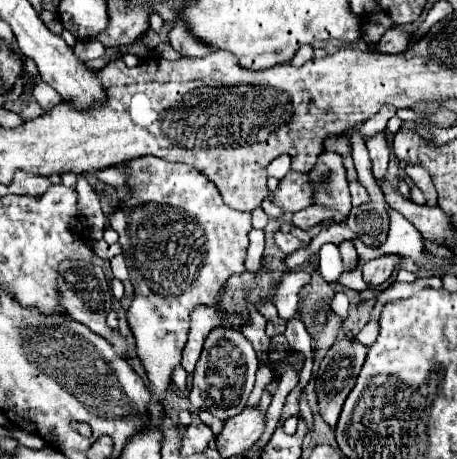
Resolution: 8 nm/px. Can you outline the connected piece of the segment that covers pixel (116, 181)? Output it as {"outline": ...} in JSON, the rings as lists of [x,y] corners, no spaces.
{"outline":[[[114,165],[114,167],[108,167],[108,169],[102,169],[96,173],[98,179],[106,185],[112,185],[112,187],[120,187],[126,183],[128,179],[128,169],[124,165]]]}

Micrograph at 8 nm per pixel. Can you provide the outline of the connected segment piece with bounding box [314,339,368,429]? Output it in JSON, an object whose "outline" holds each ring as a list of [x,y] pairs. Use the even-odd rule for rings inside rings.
{"outline":[[[340,339],[336,341],[326,357],[320,361],[320,369],[318,369],[318,375],[316,375],[316,383],[314,383],[314,389],[316,391],[328,391],[328,393],[316,393],[318,395],[318,409],[320,409],[320,415],[322,419],[334,429],[336,423],[338,423],[338,417],[340,417],[340,411],[342,411],[342,405],[348,397],[348,393],[352,391],[354,383],[356,383],[356,377],[364,365],[364,359],[366,359],[366,347],[360,345],[358,341],[352,341],[352,339]]]}

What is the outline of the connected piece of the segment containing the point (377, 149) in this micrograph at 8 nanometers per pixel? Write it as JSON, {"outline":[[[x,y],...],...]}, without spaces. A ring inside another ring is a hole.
{"outline":[[[378,133],[376,137],[366,141],[366,147],[370,151],[370,159],[372,159],[372,173],[378,181],[382,181],[386,177],[386,167],[388,167],[388,145],[386,145],[386,137],[384,133]]]}

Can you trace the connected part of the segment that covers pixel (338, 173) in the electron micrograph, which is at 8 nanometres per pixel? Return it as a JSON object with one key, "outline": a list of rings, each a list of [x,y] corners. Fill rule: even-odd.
{"outline":[[[322,151],[312,171],[308,171],[308,179],[314,187],[312,201],[316,205],[336,209],[346,221],[352,209],[352,201],[350,201],[350,191],[348,191],[346,169],[342,165],[340,155],[332,151]]]}

